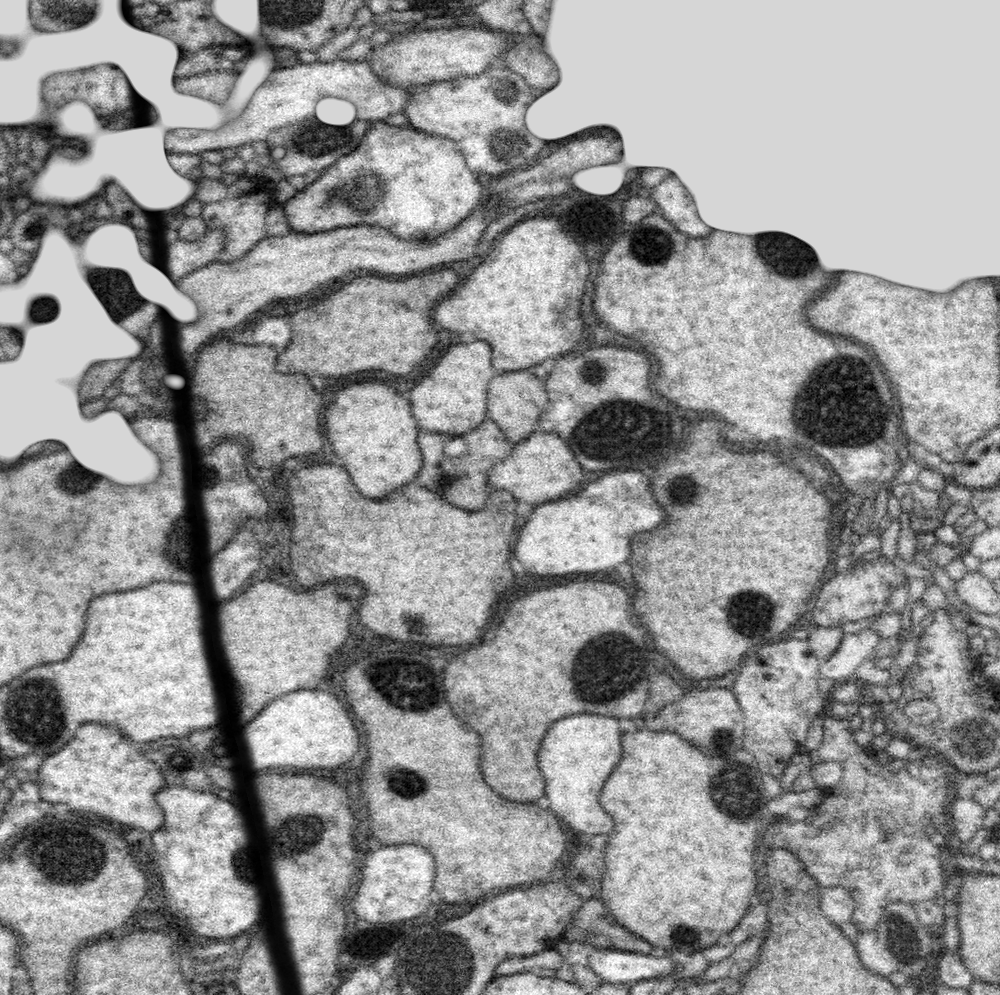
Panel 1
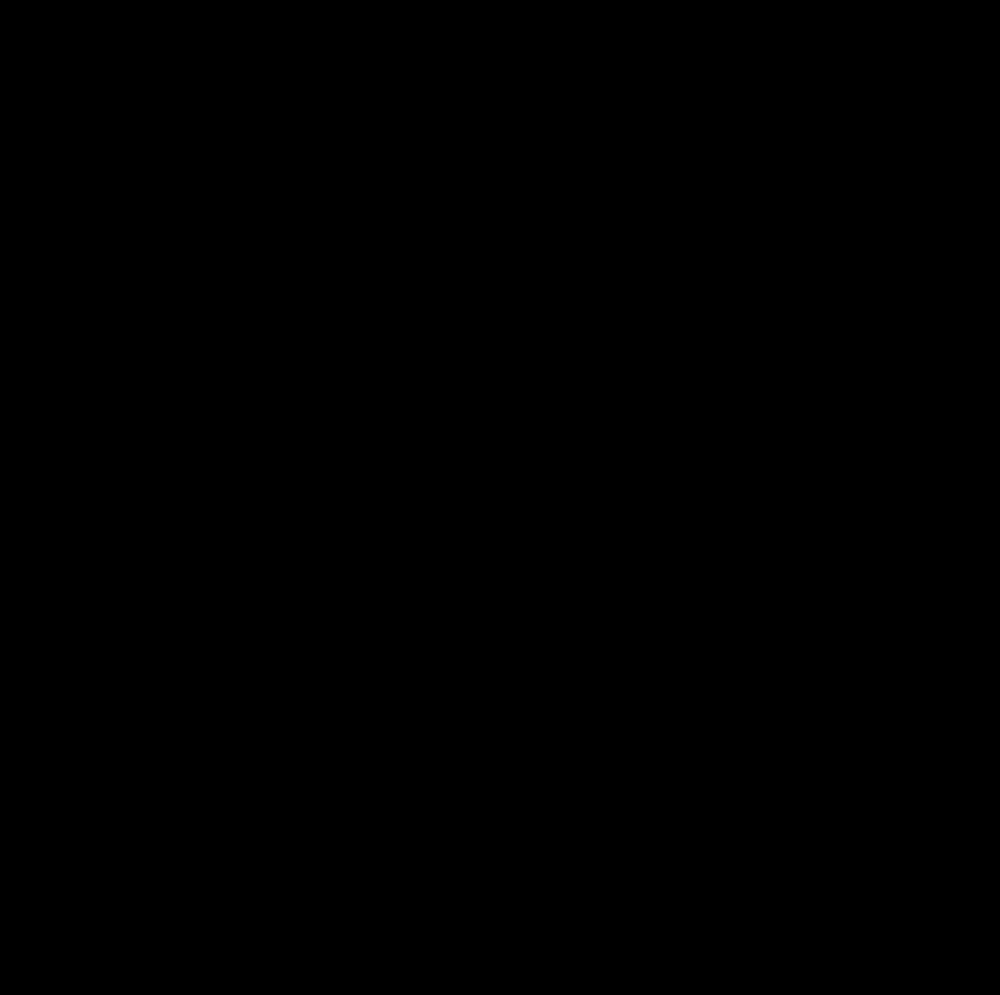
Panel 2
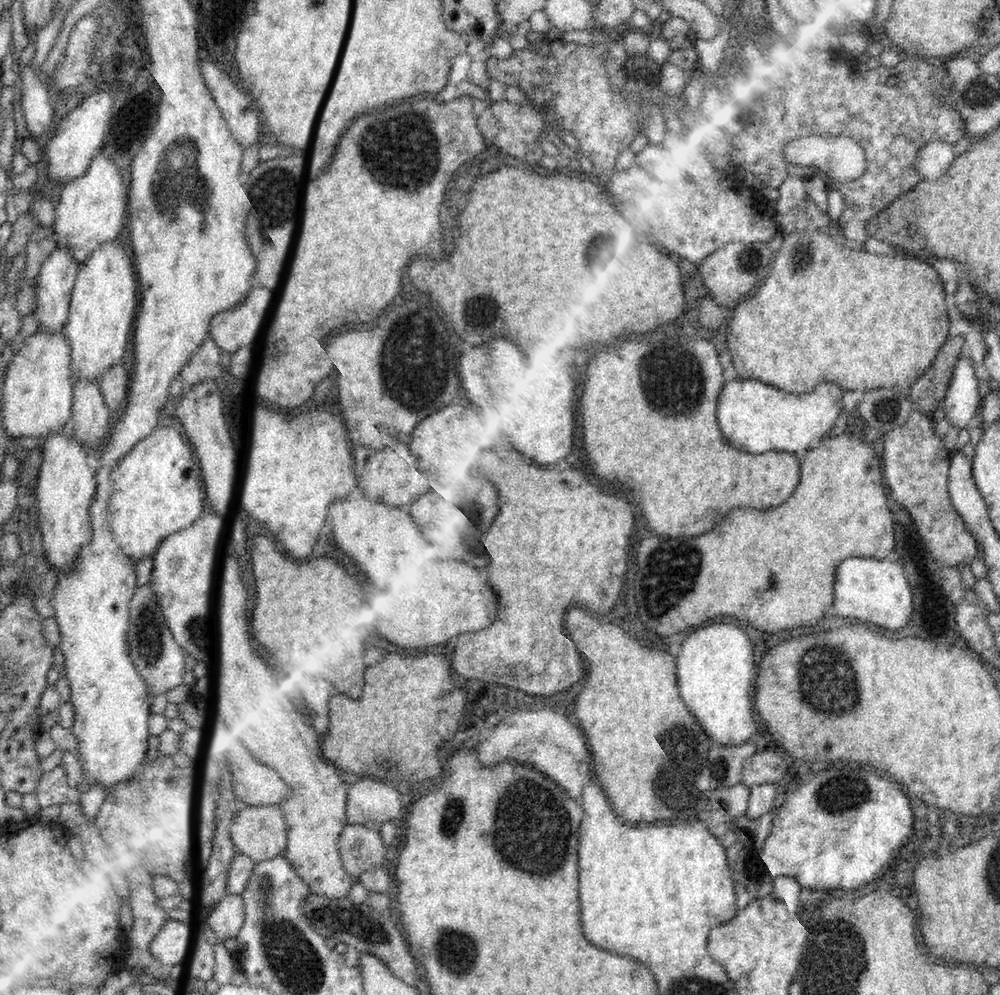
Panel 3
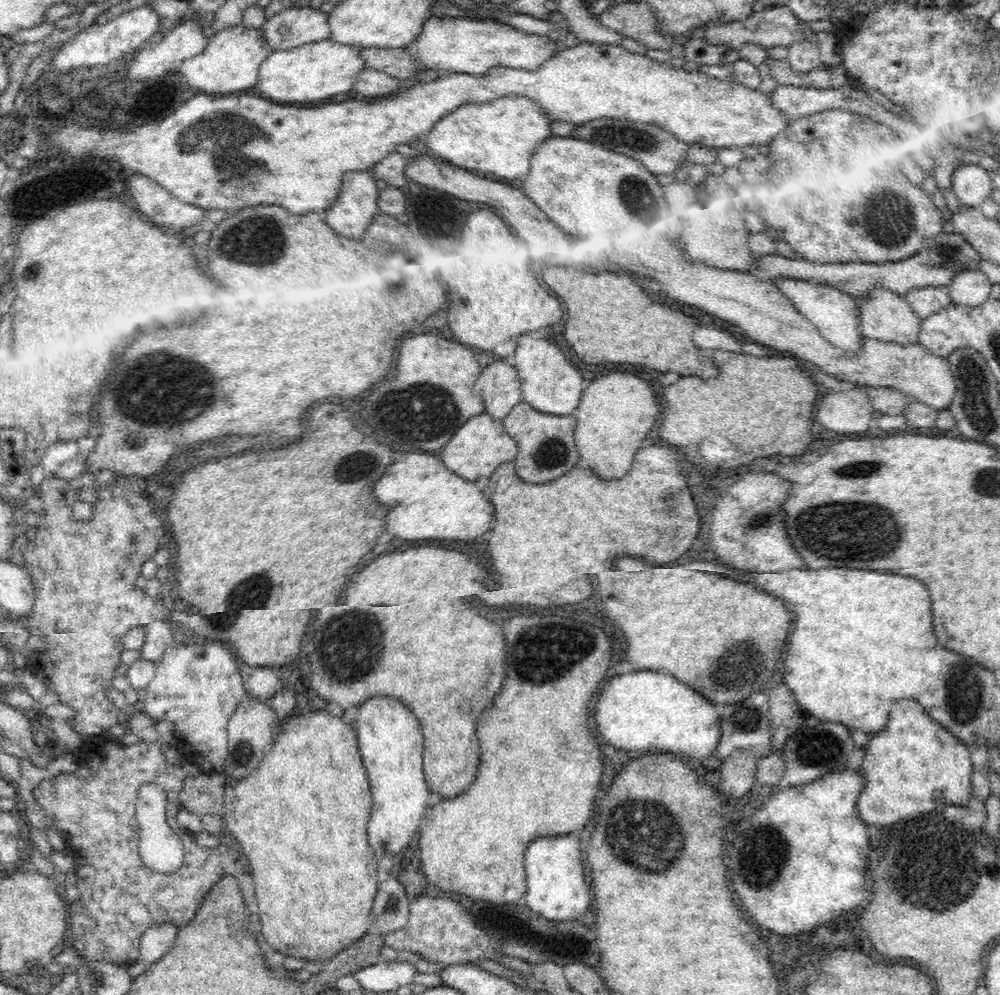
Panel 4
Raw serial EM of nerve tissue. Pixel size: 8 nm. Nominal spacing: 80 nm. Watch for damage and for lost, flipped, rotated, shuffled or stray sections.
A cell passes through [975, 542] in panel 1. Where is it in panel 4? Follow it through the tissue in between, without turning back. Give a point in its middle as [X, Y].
[10, 587]

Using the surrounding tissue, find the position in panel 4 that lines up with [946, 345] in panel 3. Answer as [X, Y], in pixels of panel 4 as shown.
[334, 963]

